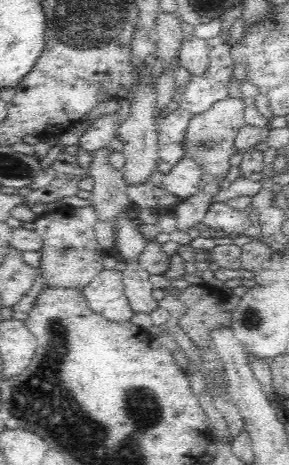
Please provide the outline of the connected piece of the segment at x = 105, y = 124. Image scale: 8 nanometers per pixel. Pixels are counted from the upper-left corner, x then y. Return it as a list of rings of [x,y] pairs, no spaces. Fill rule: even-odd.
[[[100,116],[96,118],[95,124],[88,129],[79,142],[80,148],[86,154],[94,157],[105,149],[112,149],[118,146],[118,132],[115,129],[117,116]]]

